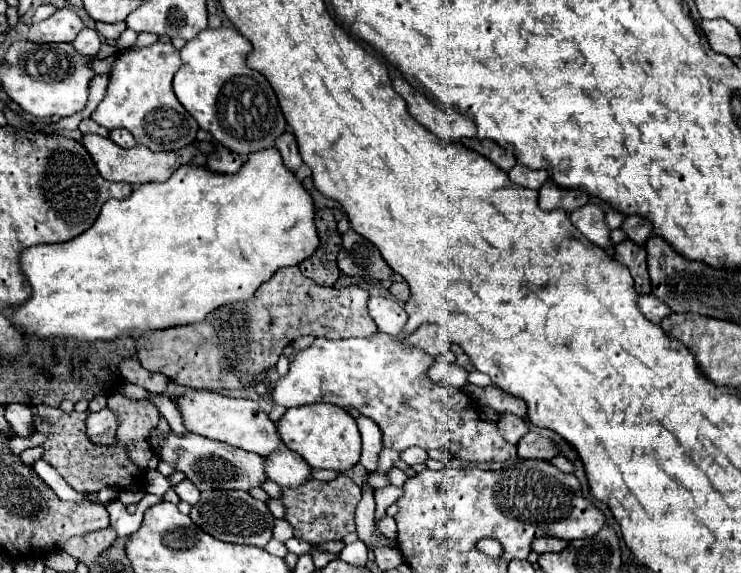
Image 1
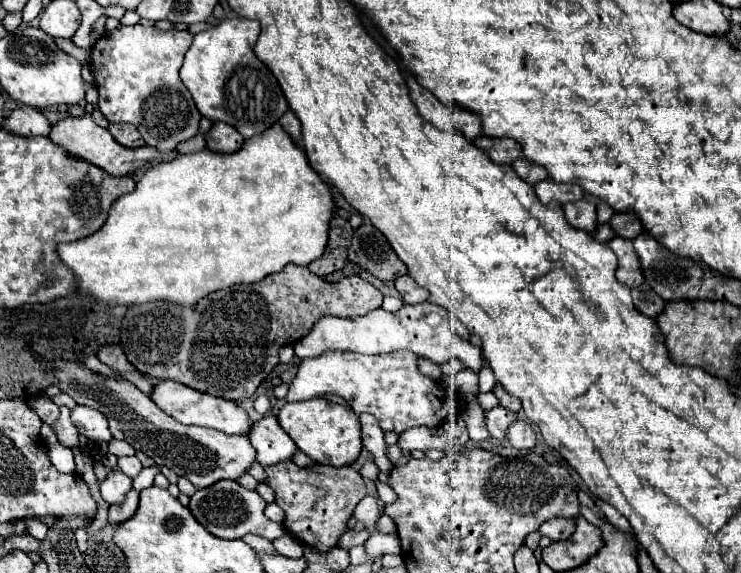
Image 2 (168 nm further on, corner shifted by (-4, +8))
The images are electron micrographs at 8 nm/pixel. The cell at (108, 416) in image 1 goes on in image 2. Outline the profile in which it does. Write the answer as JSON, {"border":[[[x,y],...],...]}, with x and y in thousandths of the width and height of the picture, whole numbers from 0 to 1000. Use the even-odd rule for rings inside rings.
{"border":[[[103,707],[94,721],[100,745],[105,749],[105,756],[116,759],[119,766],[135,773],[135,770],[148,770],[148,752],[146,752],[146,735],[140,731],[140,724],[130,714],[121,710],[111,710]]]}

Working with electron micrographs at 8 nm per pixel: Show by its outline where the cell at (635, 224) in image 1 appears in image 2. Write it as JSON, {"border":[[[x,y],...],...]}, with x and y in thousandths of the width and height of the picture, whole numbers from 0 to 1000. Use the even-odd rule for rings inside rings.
{"border":[[[829,372],[829,379],[823,382],[823,396],[834,414],[842,417],[858,417],[866,407],[864,382],[858,382],[856,372]]]}

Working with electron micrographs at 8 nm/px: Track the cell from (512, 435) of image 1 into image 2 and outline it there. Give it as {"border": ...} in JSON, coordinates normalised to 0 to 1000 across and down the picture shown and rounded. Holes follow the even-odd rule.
{"border":[[[667,710],[661,717],[653,717],[653,731],[656,731],[656,749],[667,766],[680,766],[680,752],[686,749],[686,738],[691,738],[696,731],[696,721],[691,717],[680,717],[680,710]]]}

